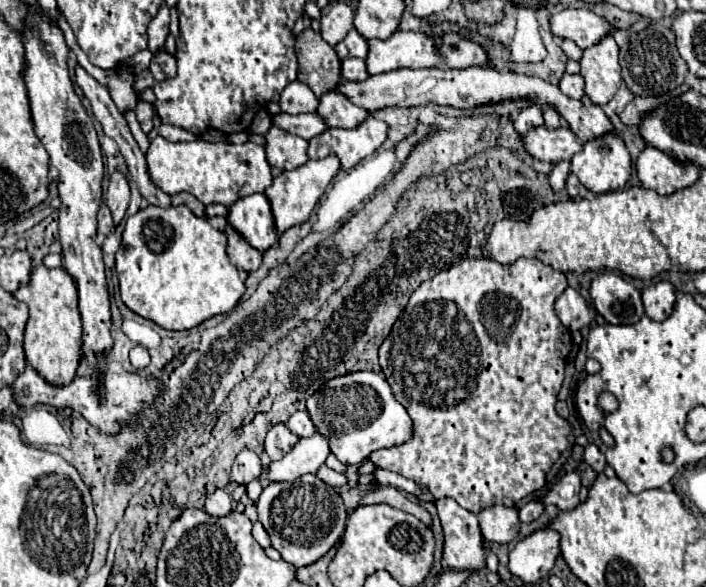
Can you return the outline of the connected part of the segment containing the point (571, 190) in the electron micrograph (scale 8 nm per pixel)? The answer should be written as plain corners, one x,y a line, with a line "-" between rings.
570,173
568,175
568,179
566,179
566,191
568,191
568,195
572,197
572,199
584,199
590,191
578,181
578,177
574,175
574,173

